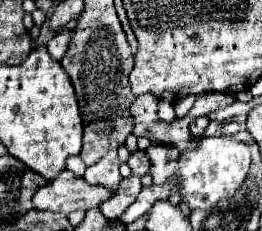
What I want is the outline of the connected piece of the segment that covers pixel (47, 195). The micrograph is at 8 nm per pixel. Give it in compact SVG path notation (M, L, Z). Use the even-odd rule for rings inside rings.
M63 170L51 182L35 190L33 206L35 210L69 214L73 210L95 208L109 196L113 196L111 190L105 190L103 186L91 186L73 172Z

